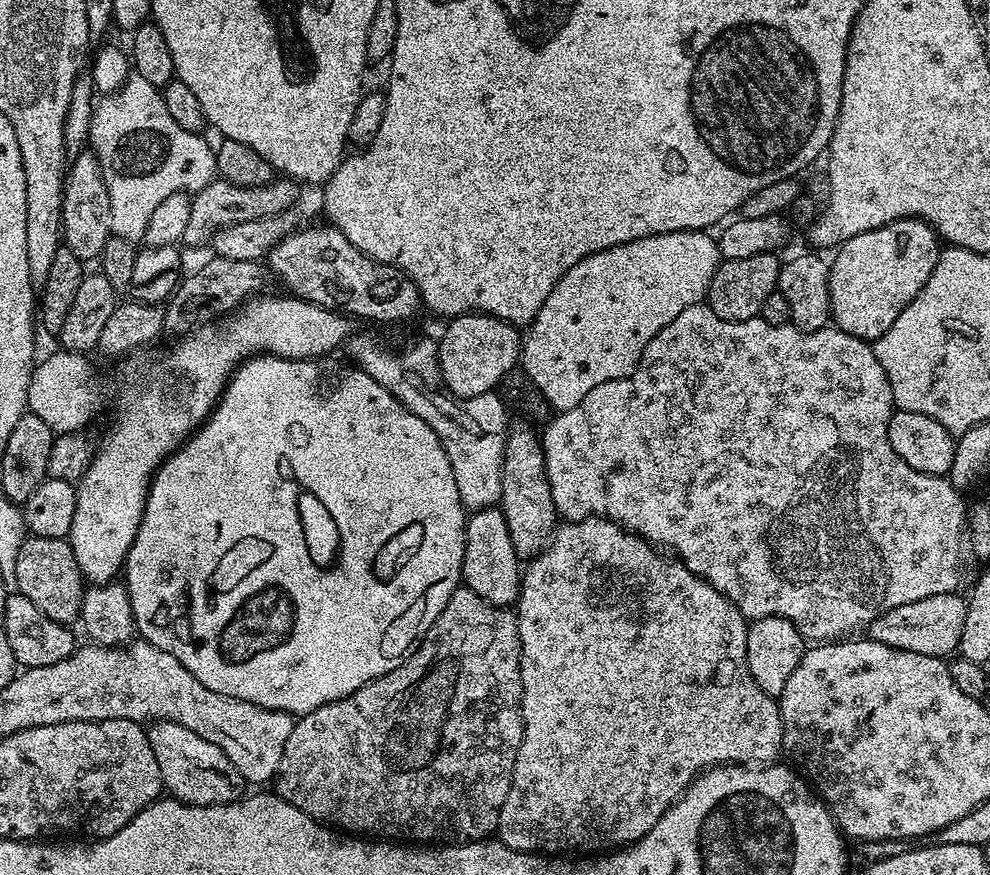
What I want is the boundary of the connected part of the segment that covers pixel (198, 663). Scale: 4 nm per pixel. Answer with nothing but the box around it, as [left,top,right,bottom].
[122,354,466,718]

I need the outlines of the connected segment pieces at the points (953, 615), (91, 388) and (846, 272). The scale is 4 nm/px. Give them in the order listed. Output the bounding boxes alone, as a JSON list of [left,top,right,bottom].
[[869,593,967,657],[27,350,96,434],[828,220,942,342]]

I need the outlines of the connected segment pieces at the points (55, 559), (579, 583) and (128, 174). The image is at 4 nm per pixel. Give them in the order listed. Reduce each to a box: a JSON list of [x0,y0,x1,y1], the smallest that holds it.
[[14,535,86,626],[498,516,784,854],[88,74,217,242]]

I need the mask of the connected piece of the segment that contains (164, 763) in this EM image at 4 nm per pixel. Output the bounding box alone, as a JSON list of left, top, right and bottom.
[147,720,245,808]

